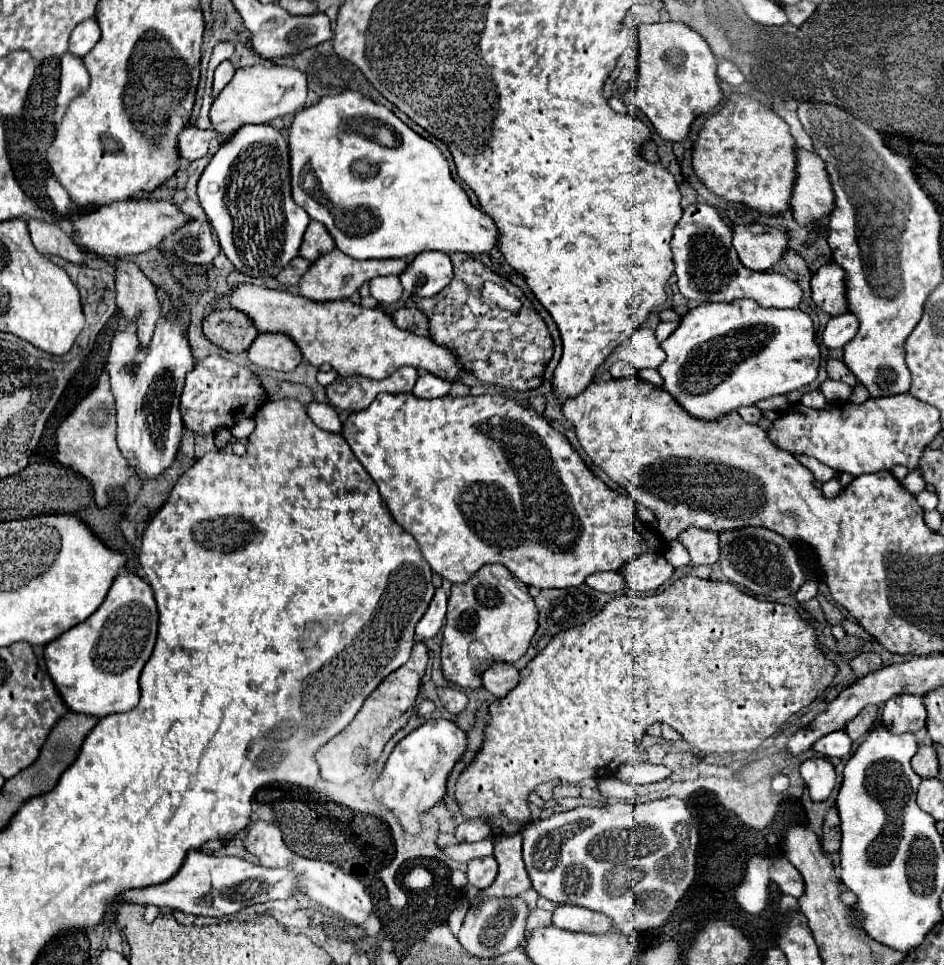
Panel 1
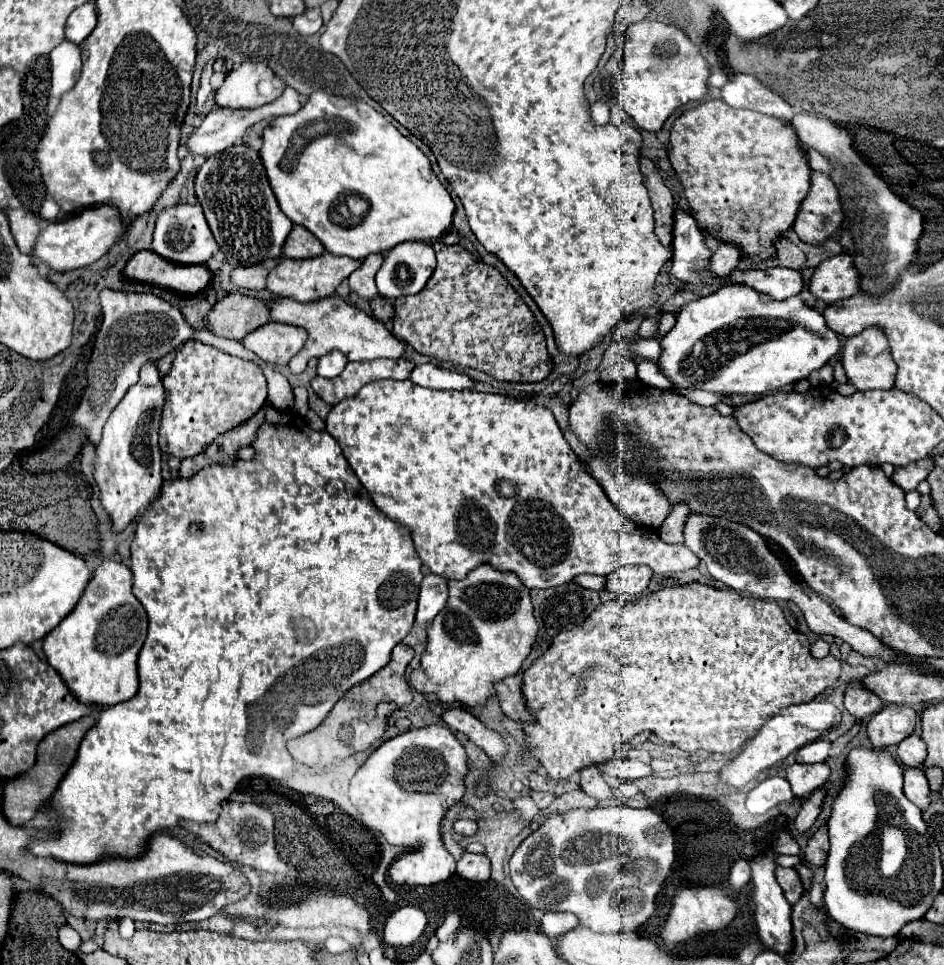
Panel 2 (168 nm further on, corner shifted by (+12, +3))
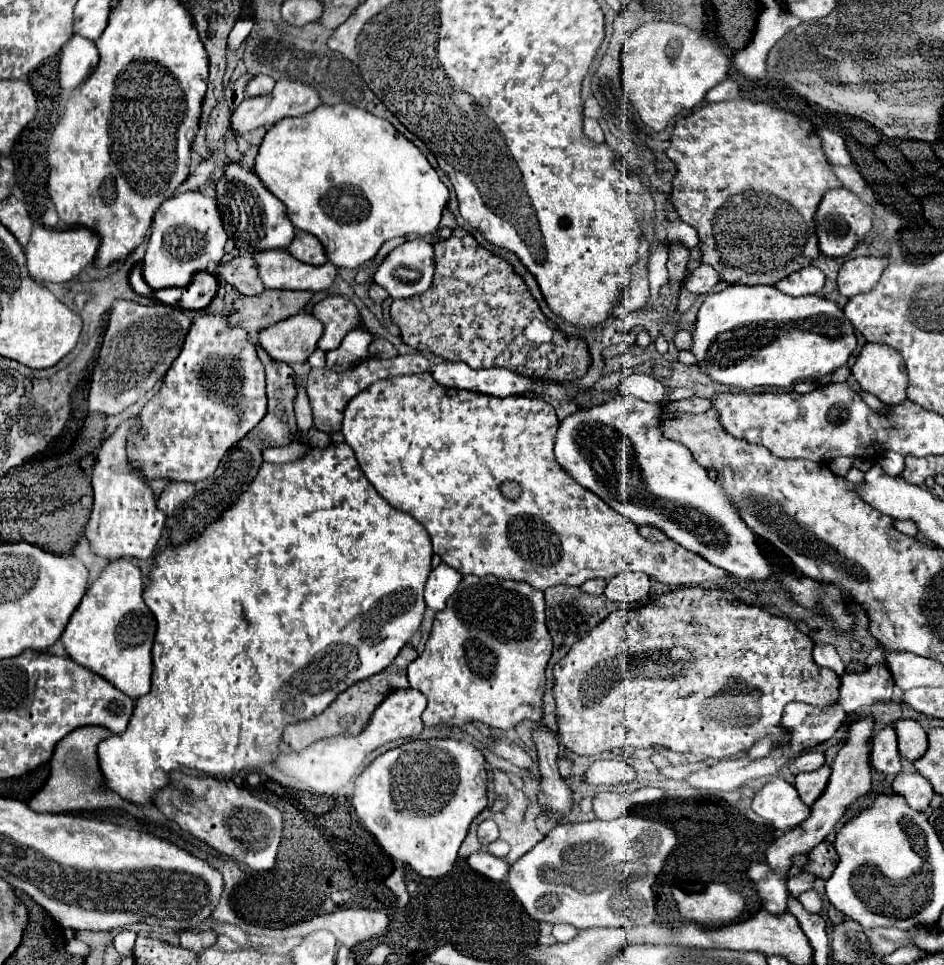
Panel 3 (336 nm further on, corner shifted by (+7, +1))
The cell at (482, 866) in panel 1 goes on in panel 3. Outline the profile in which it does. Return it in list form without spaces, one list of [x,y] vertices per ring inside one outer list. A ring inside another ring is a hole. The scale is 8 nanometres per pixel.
[[[486,850],[470,854],[466,862],[474,872],[478,872],[478,874],[490,878],[490,880],[502,880],[508,874],[508,868],[510,868],[506,860],[496,858],[492,854],[488,854]]]

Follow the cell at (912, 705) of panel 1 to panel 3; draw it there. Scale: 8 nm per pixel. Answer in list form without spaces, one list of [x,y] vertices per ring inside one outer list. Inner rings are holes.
[[[888,724],[872,738],[870,762],[876,770],[880,770],[884,774],[898,774],[900,772],[900,756],[898,756],[898,742],[896,742],[894,724]]]

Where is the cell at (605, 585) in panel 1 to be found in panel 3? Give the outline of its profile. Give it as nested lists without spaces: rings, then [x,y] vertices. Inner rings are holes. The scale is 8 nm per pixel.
[[[594,578],[594,580],[586,580],[580,588],[588,594],[602,594],[604,592],[604,586],[606,586],[606,580],[602,578]]]

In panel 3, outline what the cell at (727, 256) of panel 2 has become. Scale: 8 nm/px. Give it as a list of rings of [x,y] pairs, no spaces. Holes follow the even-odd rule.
[[[700,264],[700,268],[696,268],[692,272],[692,278],[688,278],[684,286],[686,286],[686,290],[690,290],[694,294],[708,294],[720,280],[722,280],[720,274],[712,266]]]

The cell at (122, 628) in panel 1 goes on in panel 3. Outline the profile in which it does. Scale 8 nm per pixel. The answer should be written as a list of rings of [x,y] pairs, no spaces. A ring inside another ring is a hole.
[[[128,560],[110,562],[86,590],[80,606],[60,636],[64,650],[76,664],[102,676],[134,700],[150,690],[150,648],[156,632],[156,620],[142,600],[142,590],[142,572],[138,566]]]

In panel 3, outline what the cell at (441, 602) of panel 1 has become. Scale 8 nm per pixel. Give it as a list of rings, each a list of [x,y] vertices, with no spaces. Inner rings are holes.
[[[440,564],[438,568],[434,568],[428,576],[426,588],[424,588],[424,600],[426,606],[432,608],[434,612],[444,610],[446,606],[446,598],[454,594],[454,590],[458,588],[458,582],[462,580],[460,574],[456,574],[454,568]]]

